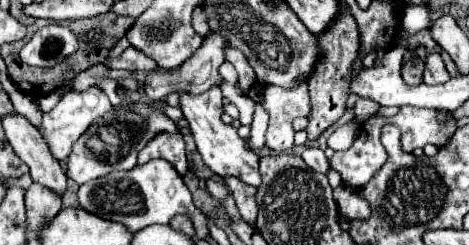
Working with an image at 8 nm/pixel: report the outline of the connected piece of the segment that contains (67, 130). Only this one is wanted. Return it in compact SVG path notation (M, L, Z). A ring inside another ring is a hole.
M92 86L92 88L84 90L84 92L72 90L72 92L68 92L68 94L64 94L64 98L56 104L56 108L52 108L50 112L44 114L40 134L42 134L44 140L48 142L52 156L62 162L62 160L72 152L74 142L88 130L88 126L90 126L92 122L100 120L100 118L110 116L110 114L114 114L114 106L110 104L110 100L108 100L108 96L106 96L106 92L104 92L102 88Z

